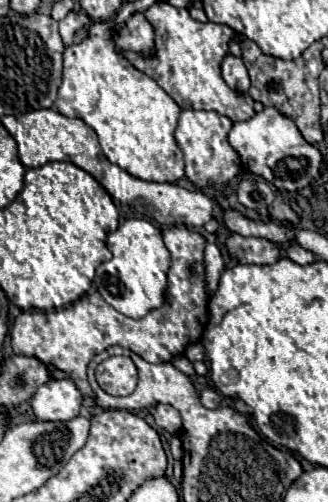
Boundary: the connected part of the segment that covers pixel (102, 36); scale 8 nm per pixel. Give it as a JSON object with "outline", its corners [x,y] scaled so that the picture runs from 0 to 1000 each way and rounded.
{"outline":[[[287,48],[262,80],[195,100],[195,151],[189,171],[177,175],[171,219],[207,235],[250,235],[287,255],[323,315],[390,347],[451,363],[543,363],[561,355],[561,307],[530,279],[549,211],[457,151],[396,131],[390,120],[354,104],[348,80],[329,64],[335,52],[348,48]]]}

